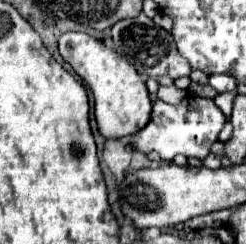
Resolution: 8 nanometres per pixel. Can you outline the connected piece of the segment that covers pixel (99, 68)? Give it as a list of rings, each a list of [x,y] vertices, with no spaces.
[[[66,32],[58,40],[60,56],[90,86],[94,94],[94,116],[104,138],[122,138],[138,132],[150,120],[150,94],[136,68],[112,48],[86,32]]]

